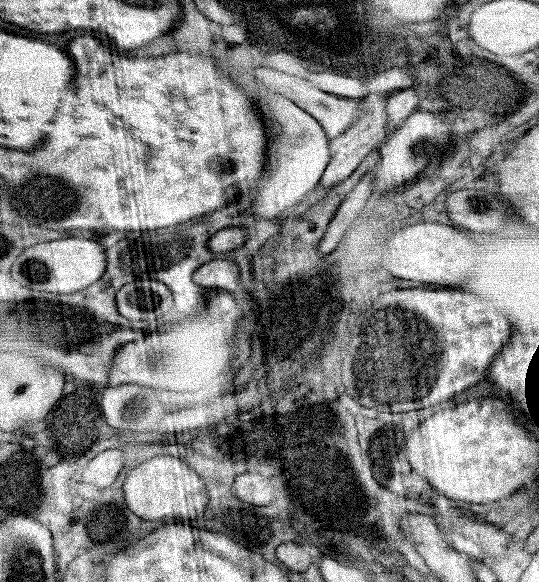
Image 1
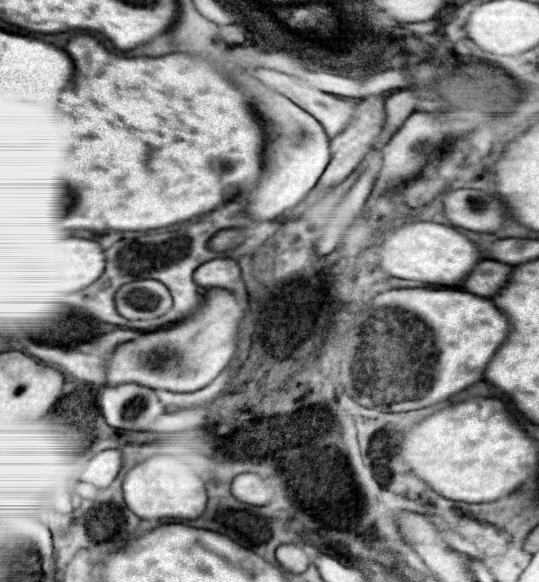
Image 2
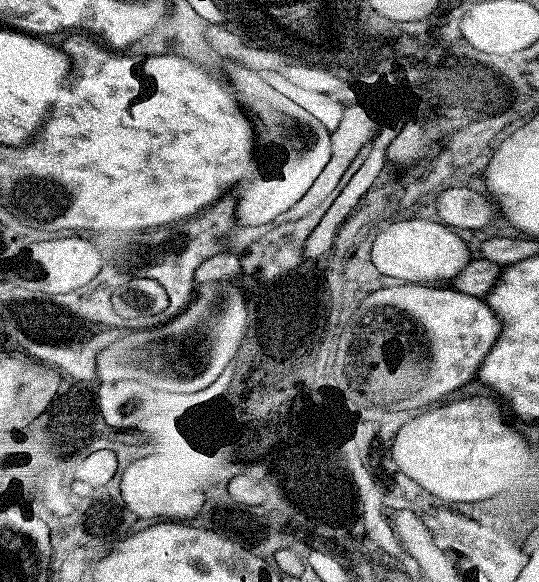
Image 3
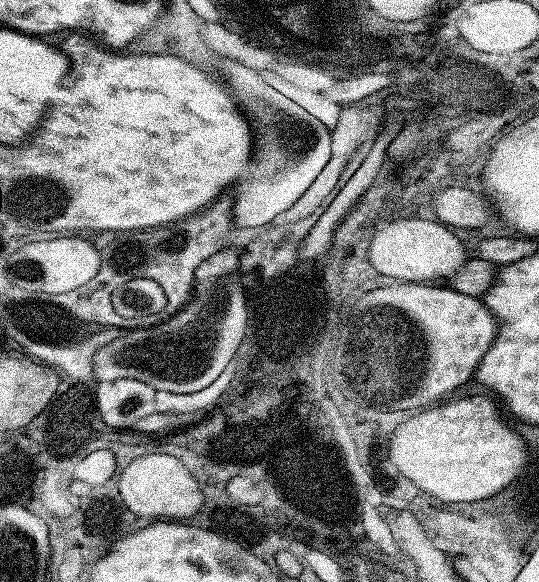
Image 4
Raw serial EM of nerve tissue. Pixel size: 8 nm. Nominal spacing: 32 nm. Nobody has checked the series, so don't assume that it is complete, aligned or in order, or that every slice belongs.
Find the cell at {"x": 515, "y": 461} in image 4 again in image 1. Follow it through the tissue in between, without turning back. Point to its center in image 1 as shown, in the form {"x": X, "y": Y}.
{"x": 476, "y": 453}

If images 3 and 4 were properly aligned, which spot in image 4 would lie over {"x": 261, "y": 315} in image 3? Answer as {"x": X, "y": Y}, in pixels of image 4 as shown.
{"x": 261, "y": 315}

